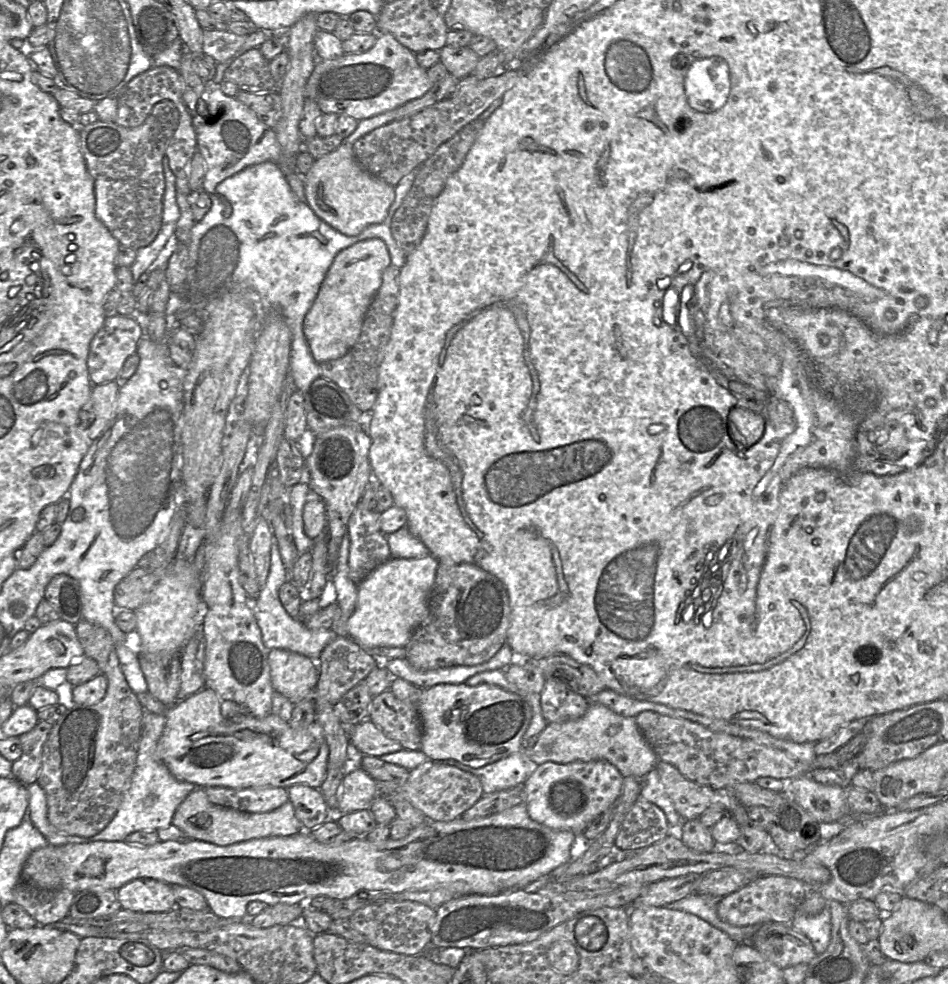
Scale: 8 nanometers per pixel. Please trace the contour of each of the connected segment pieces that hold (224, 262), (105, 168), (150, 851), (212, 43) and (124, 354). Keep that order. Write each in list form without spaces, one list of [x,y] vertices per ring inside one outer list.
[[[263,162],[249,166],[237,174],[223,180],[214,192],[209,194],[211,208],[205,216],[196,222],[191,230],[188,257],[188,271],[181,294],[181,310],[192,310],[199,317],[205,318],[205,308],[227,293],[239,293],[251,303],[257,317],[258,332],[267,316],[277,312],[287,324],[291,333],[289,354],[289,373],[296,390],[306,392],[312,382],[321,376],[320,364],[313,358],[303,333],[304,318],[313,305],[321,283],[336,255],[349,246],[371,238],[384,241],[390,254],[391,265],[401,269],[406,255],[398,246],[391,233],[391,221],[396,210],[402,204],[415,179],[415,171],[405,175],[395,186],[395,199],[387,217],[378,224],[366,227],[355,236],[347,236],[321,220],[306,202],[299,201],[290,189],[285,173],[274,162]]]
[[[171,101],[157,103],[144,123],[126,128],[115,122],[97,122],[79,130],[80,148],[89,174],[94,179],[95,215],[107,227],[120,245],[138,250],[151,244],[162,225],[165,177],[162,160],[167,146],[177,129],[179,112]]]
[[[522,801],[519,804],[499,813],[468,821],[463,820],[461,817],[455,818],[451,821],[431,821],[426,819],[419,826],[411,828],[406,837],[399,840],[388,838],[381,842],[370,842],[367,838],[354,838],[340,845],[330,846],[316,841],[311,836],[310,831],[302,830],[291,836],[257,838],[227,846],[218,846],[201,840],[190,840],[188,842],[159,841],[150,846],[132,845],[125,841],[95,841],[90,843],[64,845],[48,844],[45,847],[34,850],[29,855],[22,869],[22,880],[42,890],[69,890],[73,893],[78,893],[94,886],[102,886],[104,888],[118,890],[120,887],[134,879],[152,878],[166,882],[170,885],[181,885],[200,892],[207,900],[208,908],[220,917],[247,919],[248,915],[246,908],[252,901],[261,901],[267,905],[275,905],[278,903],[295,904],[299,903],[304,898],[312,898],[317,895],[326,895],[334,899],[345,899],[360,891],[370,890],[403,892],[406,890],[446,888],[455,895],[467,895],[495,894],[513,888],[523,888],[536,882],[541,877],[547,877],[552,870],[573,859],[579,840],[581,840],[581,844],[583,844],[584,841],[582,836],[577,836],[570,830],[552,829],[531,819],[527,811],[526,803]]]
[[[203,30],[203,52],[217,63],[232,61],[239,56],[247,36],[236,35],[228,31]]]
[[[117,314],[106,318],[89,347],[87,369],[92,384],[100,385],[117,380],[125,361],[136,353],[138,342],[144,335],[145,328],[137,315],[121,316]]]

